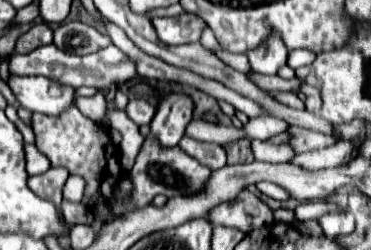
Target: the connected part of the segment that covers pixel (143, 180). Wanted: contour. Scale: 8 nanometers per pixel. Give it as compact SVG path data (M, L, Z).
M146 138L136 164L130 172L130 178L134 182L134 194L130 202L118 204L118 206L110 206L110 218L124 214L126 210L134 210L134 208L144 208L152 202L154 196L164 194L166 198L176 198L176 196L194 196L198 192L204 190L206 180L210 178L212 170L202 166L196 158L188 156L186 152L182 152L178 146L176 148L160 148L158 142L154 138Z

